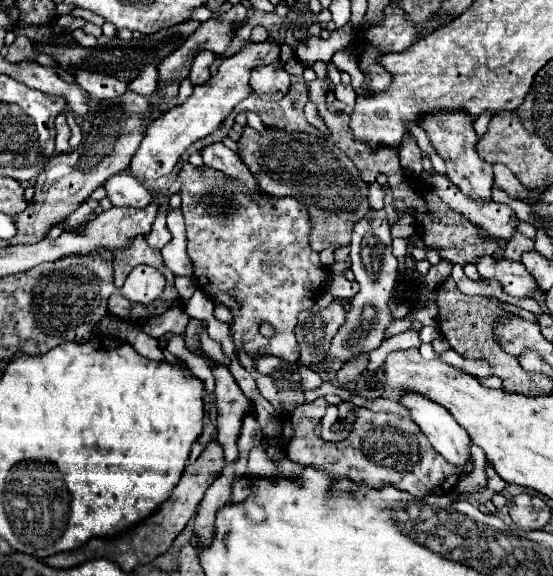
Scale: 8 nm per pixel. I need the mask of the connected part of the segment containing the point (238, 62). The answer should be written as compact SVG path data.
M261 42L261 44L249 44L241 52L233 54L231 58L225 58L219 66L217 74L211 76L205 84L193 84L193 94L179 106L173 106L171 110L163 112L157 120L153 120L147 128L145 140L141 142L139 150L135 152L131 160L131 174L137 180L151 180L159 178L163 174L169 174L183 152L197 140L205 138L213 130L219 128L219 124L229 116L229 112L251 92L249 86L249 70L261 64L271 64L279 58L279 46L275 42Z

